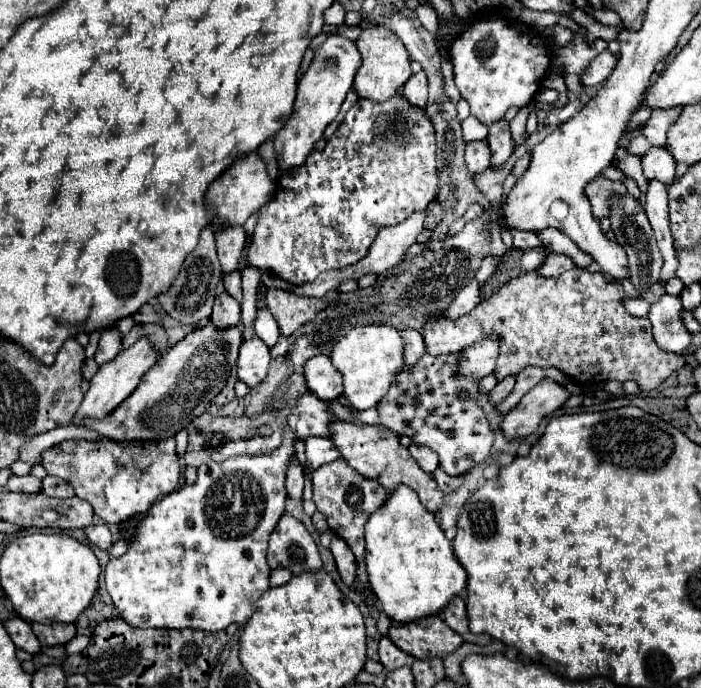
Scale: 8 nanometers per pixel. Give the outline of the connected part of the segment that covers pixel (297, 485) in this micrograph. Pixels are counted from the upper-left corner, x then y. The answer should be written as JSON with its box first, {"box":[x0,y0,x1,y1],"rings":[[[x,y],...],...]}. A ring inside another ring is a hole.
{"box":[287,461,305,501],"rings":[[[293,461],[293,465],[289,467],[289,473],[287,473],[287,493],[289,493],[291,499],[301,501],[301,495],[303,495],[303,483],[305,483],[303,469],[301,469],[299,461]]]}

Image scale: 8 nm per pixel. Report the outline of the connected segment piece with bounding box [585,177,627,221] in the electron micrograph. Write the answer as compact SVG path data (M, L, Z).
M595 177L585 187L585 195L591 201L591 211L597 221L611 215L611 199L625 197L627 189L621 181L609 181L605 177Z

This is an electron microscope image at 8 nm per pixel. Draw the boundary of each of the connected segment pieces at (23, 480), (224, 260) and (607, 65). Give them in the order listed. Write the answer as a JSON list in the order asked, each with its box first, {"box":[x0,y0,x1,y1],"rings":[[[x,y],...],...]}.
[{"box":[7,475,41,493],"rings":[[[11,475],[7,489],[9,491],[23,491],[23,493],[41,493],[41,479],[33,477],[33,475],[27,475],[27,477]]]},{"box":[215,225,247,273],"rings":[[[237,225],[237,229],[225,229],[225,233],[215,233],[215,241],[217,241],[217,253],[223,273],[237,271],[247,241],[243,227]]]},{"box":[581,49,615,87],"rings":[[[605,49],[605,51],[601,51],[589,65],[587,65],[587,69],[581,73],[581,85],[583,87],[591,87],[591,85],[601,85],[609,75],[611,75],[611,71],[613,71],[613,67],[615,67],[615,55],[609,51],[609,49]]]}]

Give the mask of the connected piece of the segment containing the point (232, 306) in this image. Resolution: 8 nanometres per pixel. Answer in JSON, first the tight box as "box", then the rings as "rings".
{"box":[211,293,241,329],"rings":[[[223,293],[215,299],[213,313],[211,313],[211,325],[217,329],[229,329],[237,327],[241,323],[241,307],[239,303],[229,295]]]}

